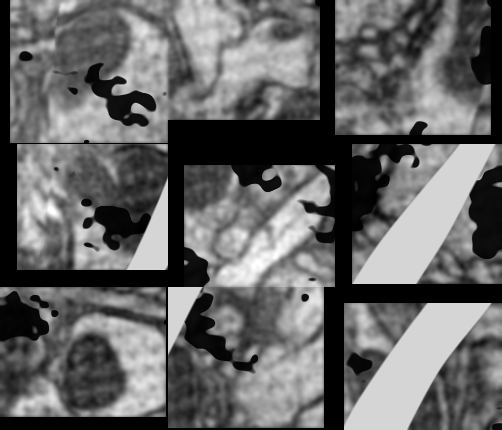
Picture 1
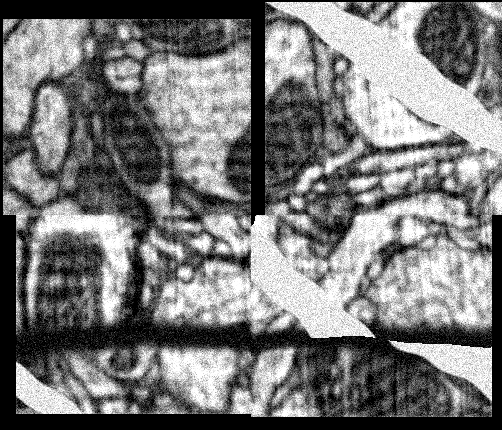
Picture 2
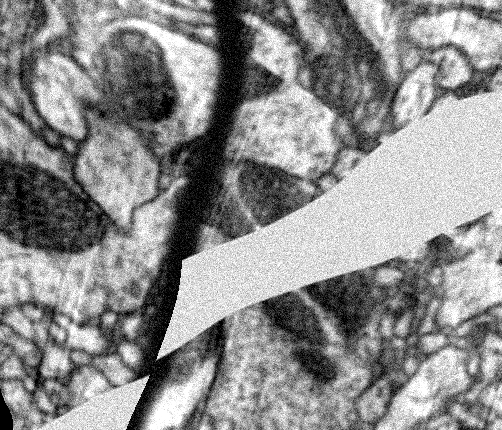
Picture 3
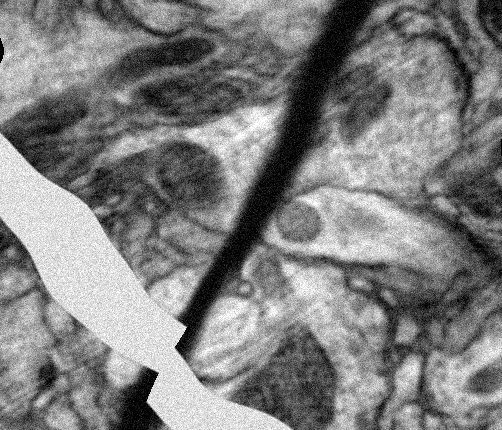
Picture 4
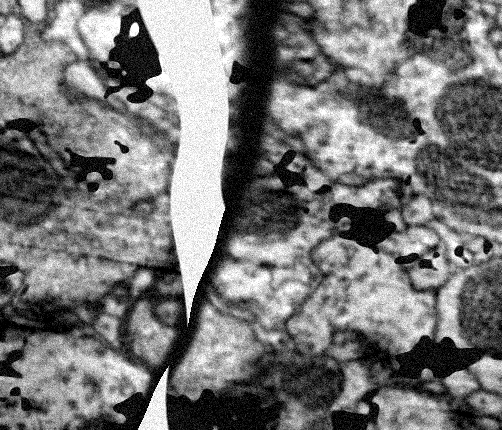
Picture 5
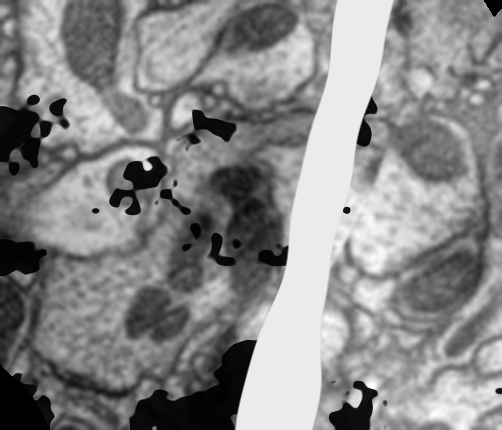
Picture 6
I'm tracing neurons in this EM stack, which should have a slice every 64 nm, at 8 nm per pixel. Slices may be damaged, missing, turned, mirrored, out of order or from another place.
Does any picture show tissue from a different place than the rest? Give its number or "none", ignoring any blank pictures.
5

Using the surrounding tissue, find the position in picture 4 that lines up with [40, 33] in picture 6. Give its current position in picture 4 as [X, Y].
[350, 429]

